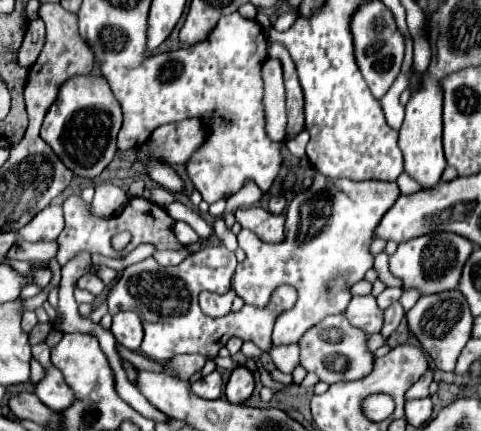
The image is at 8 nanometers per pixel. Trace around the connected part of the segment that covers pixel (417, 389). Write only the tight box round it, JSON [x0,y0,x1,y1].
[405,369,435,401]

